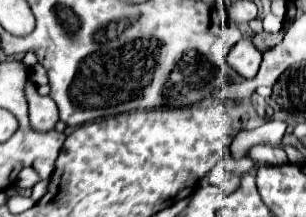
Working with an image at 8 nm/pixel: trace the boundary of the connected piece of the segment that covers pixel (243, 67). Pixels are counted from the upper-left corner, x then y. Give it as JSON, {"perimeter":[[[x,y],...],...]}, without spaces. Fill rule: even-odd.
{"perimeter":[[[240,39],[228,55],[230,67],[246,79],[252,79],[258,73],[260,61],[262,61],[262,53],[254,47],[250,39]]]}

